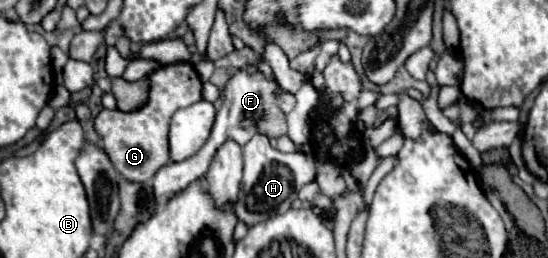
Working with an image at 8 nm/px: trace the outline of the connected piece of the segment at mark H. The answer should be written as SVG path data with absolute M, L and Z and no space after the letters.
M264 134L252 136L252 140L248 140L248 144L244 146L244 178L236 200L238 220L252 226L276 214L284 214L290 208L292 200L296 198L298 188L302 184L314 182L314 178L316 178L316 166L312 156L306 156L304 152L284 154L270 146L268 136Z

